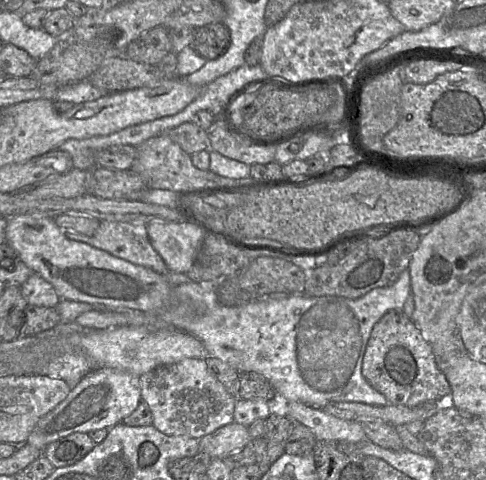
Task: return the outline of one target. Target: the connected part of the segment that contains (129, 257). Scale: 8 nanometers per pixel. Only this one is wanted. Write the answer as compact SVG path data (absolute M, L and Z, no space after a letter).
M101 220L98 229L91 236L84 235L81 232L76 232L69 228L61 229L69 239L87 243L115 257L150 268L165 277L168 273L176 273L169 270L164 260L152 246L148 238L146 224L147 222L145 221Z

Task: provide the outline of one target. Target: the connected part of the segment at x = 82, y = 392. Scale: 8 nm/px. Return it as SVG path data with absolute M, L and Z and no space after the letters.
M114 368L93 369L81 378L64 401L39 420L26 443L44 453L50 443L70 434L89 434L122 423L140 402L141 389L138 377Z

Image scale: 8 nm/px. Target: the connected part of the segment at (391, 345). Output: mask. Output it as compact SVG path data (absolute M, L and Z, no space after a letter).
M399 310L387 312L374 325L363 357L362 374L375 390L385 396L388 404L393 406L413 408L424 403L439 401L451 394L450 384L436 364L430 344L423 339L421 331L413 321Z

